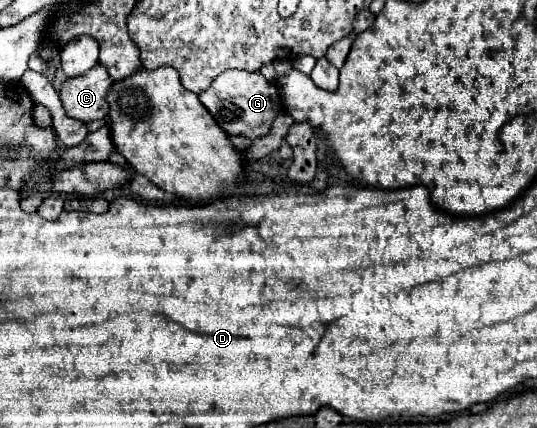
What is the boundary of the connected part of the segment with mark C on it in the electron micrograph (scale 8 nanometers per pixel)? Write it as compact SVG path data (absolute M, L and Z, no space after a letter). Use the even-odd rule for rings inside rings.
M101 63L91 67L81 77L67 79L59 91L65 113L83 123L93 119L105 119L109 113L107 93L111 85L113 81L107 73L107 67Z

